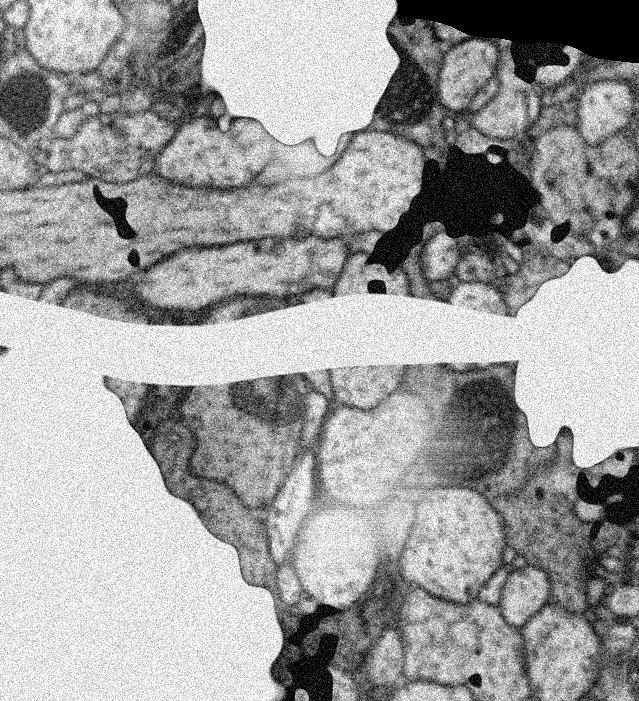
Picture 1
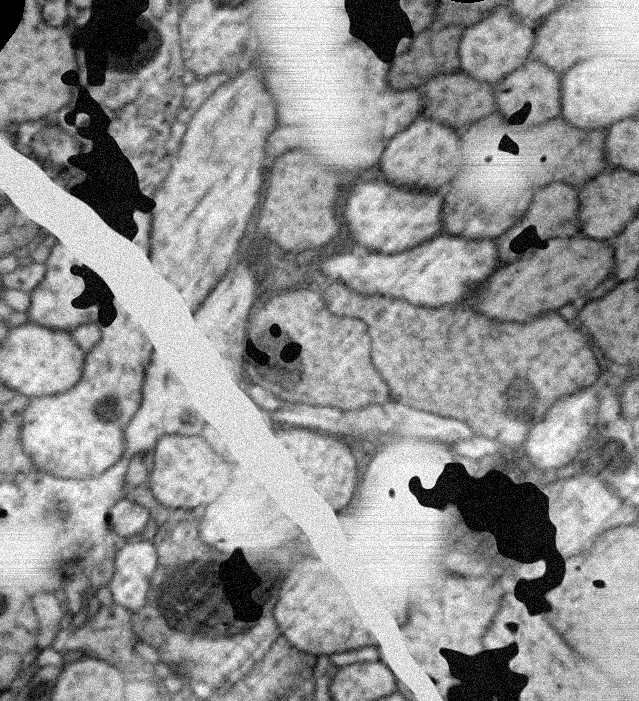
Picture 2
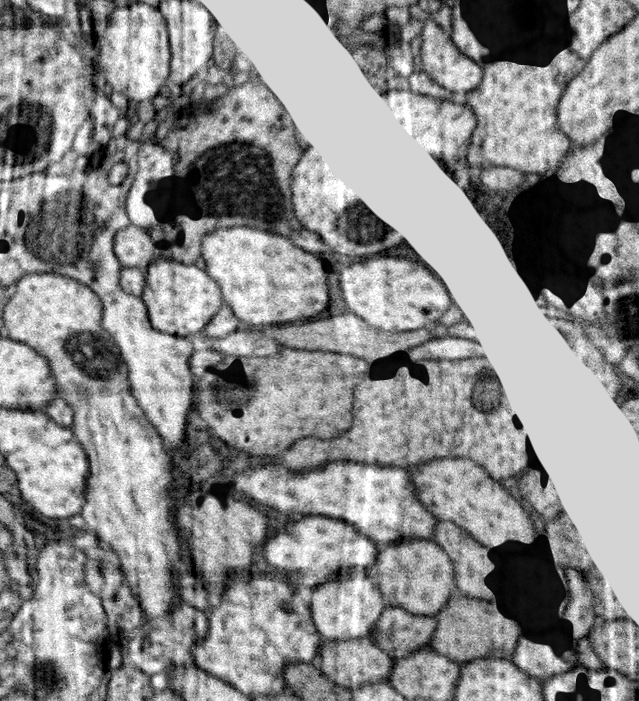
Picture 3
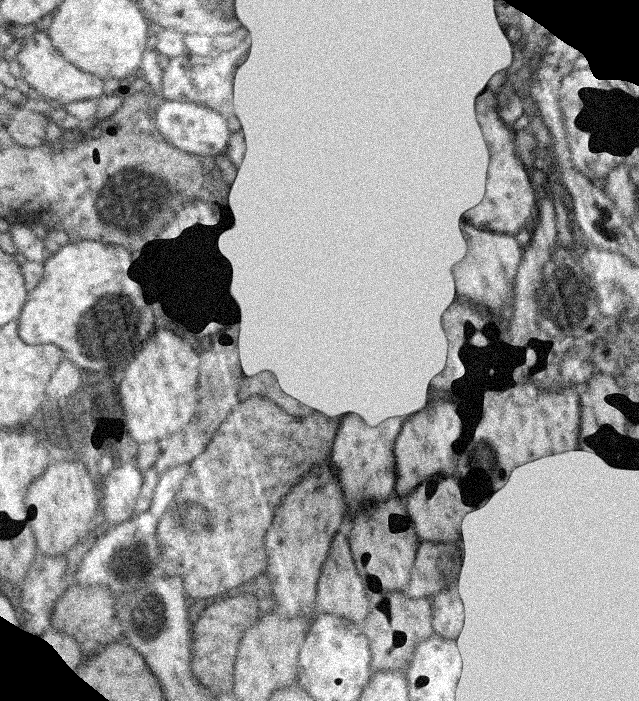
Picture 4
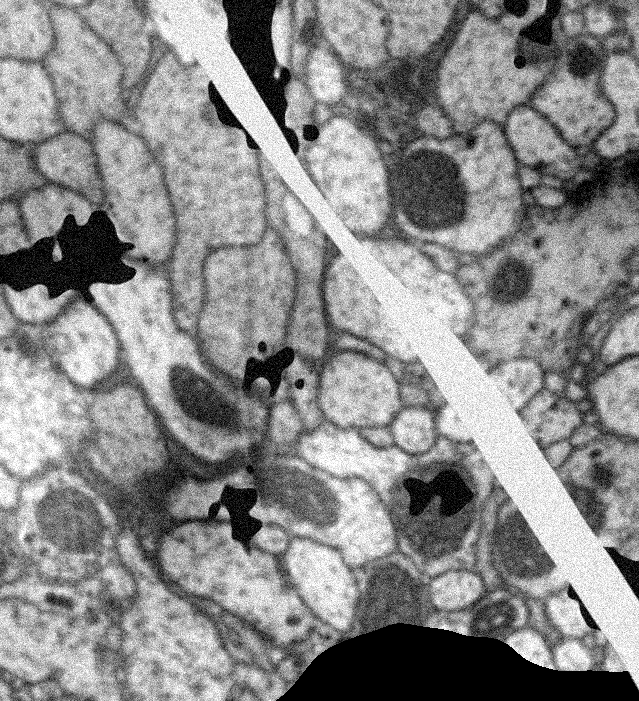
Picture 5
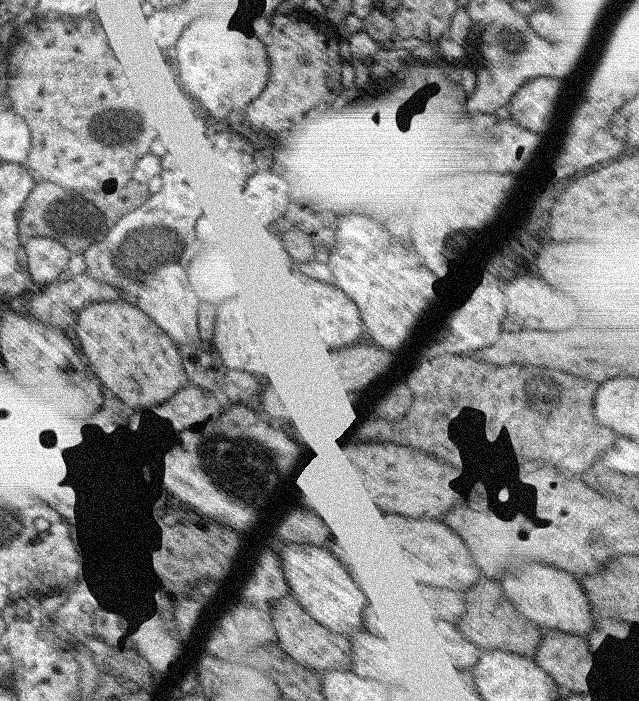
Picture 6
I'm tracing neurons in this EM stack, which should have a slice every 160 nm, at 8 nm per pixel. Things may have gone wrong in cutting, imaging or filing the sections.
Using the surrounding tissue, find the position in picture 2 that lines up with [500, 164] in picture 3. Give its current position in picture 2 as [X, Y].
[444, 586]

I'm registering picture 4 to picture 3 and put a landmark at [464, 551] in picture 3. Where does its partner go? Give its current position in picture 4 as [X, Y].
[342, 589]

